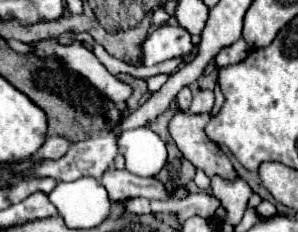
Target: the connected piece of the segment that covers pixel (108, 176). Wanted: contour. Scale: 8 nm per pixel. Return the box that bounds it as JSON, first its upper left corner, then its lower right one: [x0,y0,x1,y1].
[100,167,168,203]

